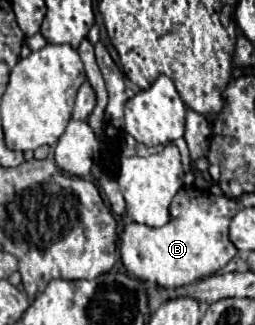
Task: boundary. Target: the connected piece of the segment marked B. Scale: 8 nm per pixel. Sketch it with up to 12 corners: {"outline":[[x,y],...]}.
{"outline":[[181,187],[163,227],[127,223],[119,257],[165,289],[237,255],[233,199]]}

